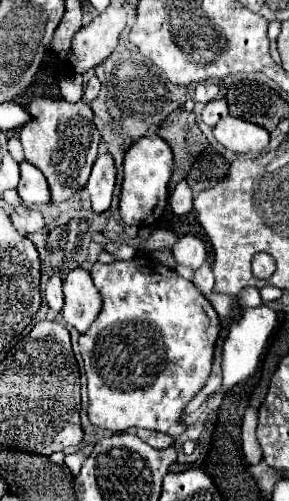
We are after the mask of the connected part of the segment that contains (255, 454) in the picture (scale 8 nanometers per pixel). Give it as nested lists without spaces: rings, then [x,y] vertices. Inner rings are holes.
[[[247,407],[243,427],[241,427],[241,447],[243,447],[247,463],[251,463],[251,465],[257,465],[263,459],[261,457],[261,447],[255,439],[255,427],[257,427],[257,409]]]

